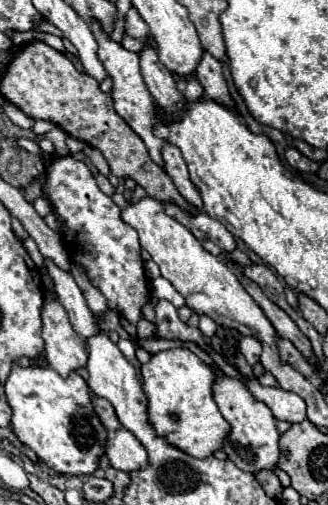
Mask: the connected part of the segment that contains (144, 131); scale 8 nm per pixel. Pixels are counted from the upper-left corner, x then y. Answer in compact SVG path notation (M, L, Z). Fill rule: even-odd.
M92 21L90 23L90 29L94 31L96 39L98 39L98 45L100 45L100 59L108 71L108 75L112 77L114 81L114 89L112 89L112 97L114 97L114 109L116 113L134 129L134 133L138 133L138 137L144 141L144 145L148 147L148 153L150 153L150 159L154 163L158 163L160 167L164 167L164 159L160 155L160 149L164 145L164 141L160 137L154 135L154 125L156 125L156 103L144 83L144 77L142 77L142 71L140 71L140 59L138 59L138 53L132 53L132 51L126 51L120 43L114 43L104 31L102 27Z

